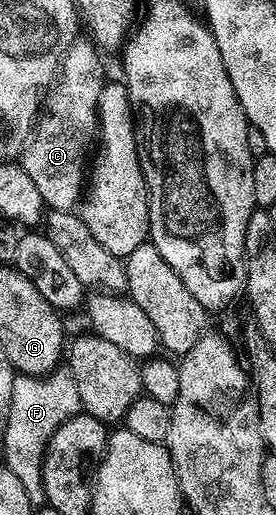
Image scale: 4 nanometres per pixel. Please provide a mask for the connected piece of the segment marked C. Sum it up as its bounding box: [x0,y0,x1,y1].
[22,42,106,212]

